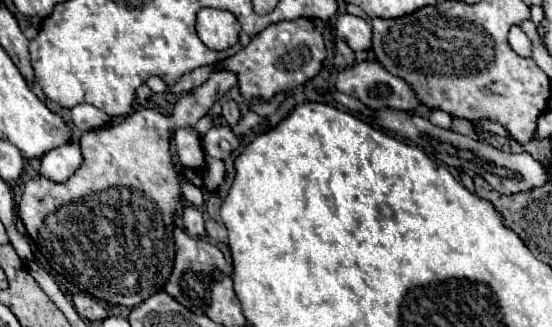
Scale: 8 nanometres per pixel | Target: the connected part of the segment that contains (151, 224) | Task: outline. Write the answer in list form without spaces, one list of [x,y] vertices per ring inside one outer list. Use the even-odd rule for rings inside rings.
[[[217,70],[217,72],[213,72],[213,74],[209,76],[209,80],[207,80],[203,86],[199,86],[199,88],[195,88],[195,90],[191,92],[184,93],[183,96],[179,98],[175,110],[173,110],[170,115],[161,114],[151,108],[141,108],[141,110],[133,112],[133,116],[129,114],[127,118],[123,118],[119,124],[111,124],[111,126],[105,126],[105,128],[99,128],[99,130],[89,130],[89,132],[85,132],[85,136],[81,136],[81,140],[79,140],[81,150],[83,150],[83,164],[81,164],[81,168],[77,170],[77,174],[73,174],[67,182],[61,182],[61,184],[59,184],[59,182],[49,182],[49,178],[41,178],[41,174],[39,174],[37,178],[33,178],[33,180],[27,182],[27,186],[25,186],[25,190],[23,190],[23,198],[21,198],[21,202],[19,202],[17,214],[19,214],[19,218],[23,220],[23,224],[25,224],[27,232],[29,232],[29,236],[31,236],[31,240],[35,242],[35,248],[47,258],[49,266],[51,266],[57,274],[61,274],[65,280],[69,280],[75,288],[79,288],[79,290],[83,290],[83,292],[87,292],[87,294],[91,294],[91,296],[95,296],[95,298],[99,298],[99,300],[105,300],[105,302],[109,302],[109,304],[121,304],[121,306],[125,306],[125,304],[127,304],[127,306],[137,306],[137,304],[141,304],[143,300],[147,300],[149,296],[153,296],[153,294],[157,294],[157,292],[163,290],[165,282],[169,280],[169,274],[171,274],[171,268],[173,268],[173,258],[175,258],[173,218],[175,218],[175,210],[177,210],[179,196],[181,196],[177,172],[175,172],[175,168],[173,168],[173,164],[171,164],[171,156],[169,156],[169,132],[171,132],[173,128],[177,130],[177,128],[195,126],[197,120],[203,118],[203,116],[209,112],[209,108],[217,102],[217,98],[221,98],[221,96],[223,96],[227,90],[231,90],[235,84],[237,84],[237,76],[235,76],[233,72]]]

